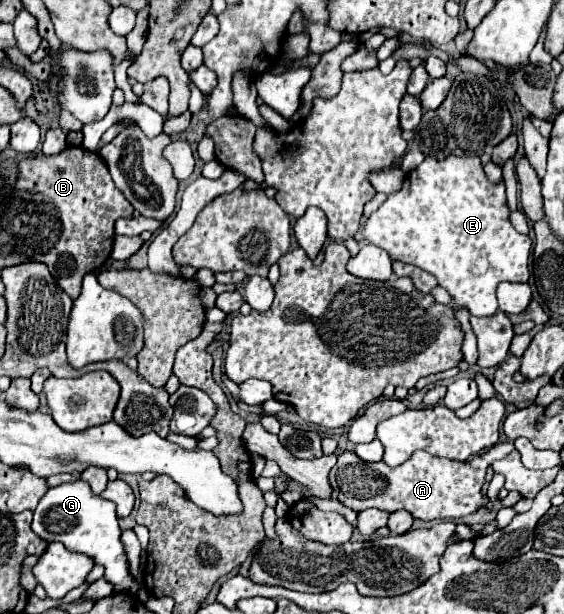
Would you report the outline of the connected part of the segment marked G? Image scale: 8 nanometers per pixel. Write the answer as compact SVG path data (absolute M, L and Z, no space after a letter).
M78 479L74 483L50 487L50 491L40 499L38 507L34 509L32 531L48 543L60 541L66 545L68 551L84 553L84 555L92 557L96 565L102 565L106 569L104 579L114 587L116 593L128 593L128 595L136 597L138 591L144 587L144 583L136 581L130 573L126 549L120 539L122 529L118 525L116 505L112 501L106 501L106 499L94 495L84 481Z

